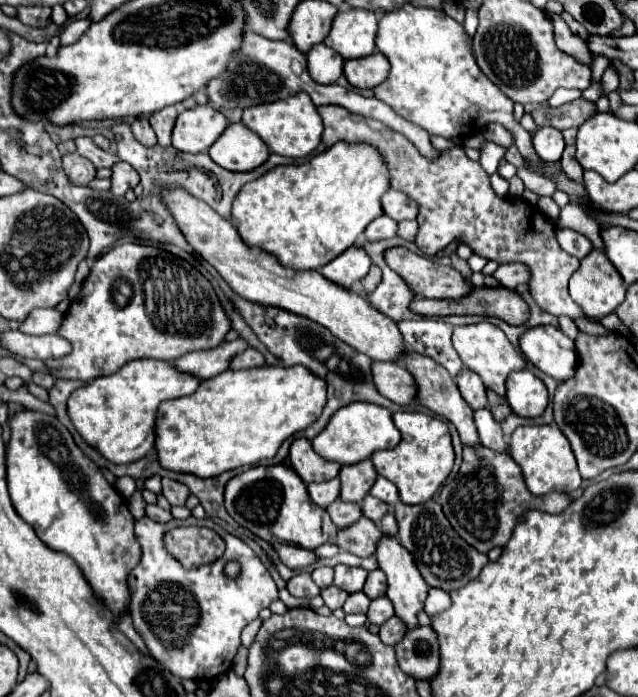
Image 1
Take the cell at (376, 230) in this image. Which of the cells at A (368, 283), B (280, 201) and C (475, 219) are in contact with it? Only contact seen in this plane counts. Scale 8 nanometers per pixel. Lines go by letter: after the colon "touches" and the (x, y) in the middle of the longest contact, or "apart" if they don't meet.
A: apart
B: touches (368, 224)
C: apart

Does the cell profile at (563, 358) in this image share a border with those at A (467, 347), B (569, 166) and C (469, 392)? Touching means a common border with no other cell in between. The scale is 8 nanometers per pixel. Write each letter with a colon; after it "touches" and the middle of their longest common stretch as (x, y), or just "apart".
A: touches (523, 354)
B: apart
C: apart

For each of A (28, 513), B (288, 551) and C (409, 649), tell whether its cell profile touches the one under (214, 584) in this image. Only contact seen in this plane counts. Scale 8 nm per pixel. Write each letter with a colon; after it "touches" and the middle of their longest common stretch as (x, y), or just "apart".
A: touches (134, 566)
B: apart
C: apart

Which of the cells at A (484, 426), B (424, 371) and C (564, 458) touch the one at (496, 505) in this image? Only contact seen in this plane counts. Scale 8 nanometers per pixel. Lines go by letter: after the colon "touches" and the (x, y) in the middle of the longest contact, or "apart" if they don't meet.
A: touches (492, 449)
B: touches (471, 445)
C: touches (525, 483)

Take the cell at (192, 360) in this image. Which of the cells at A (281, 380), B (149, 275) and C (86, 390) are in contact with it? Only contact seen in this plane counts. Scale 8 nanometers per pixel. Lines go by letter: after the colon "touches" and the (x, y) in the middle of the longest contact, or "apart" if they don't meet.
A: touches (215, 375)
B: touches (197, 350)
C: touches (185, 372)

